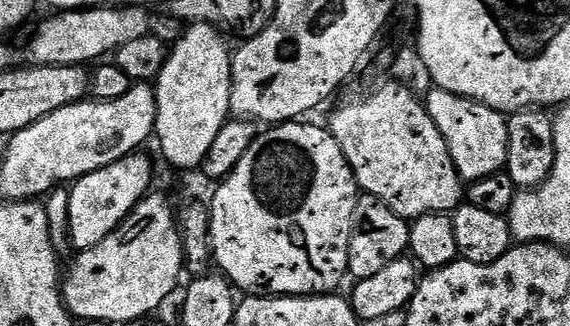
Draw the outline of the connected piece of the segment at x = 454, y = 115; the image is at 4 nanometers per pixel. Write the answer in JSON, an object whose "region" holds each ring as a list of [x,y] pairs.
{"region":[[[431,87],[429,91],[424,96],[426,109],[436,124],[436,130],[440,130],[448,146],[448,154],[452,154],[452,162],[463,181],[473,182],[503,171],[508,158],[507,117],[495,108],[457,96],[443,88]]]}

